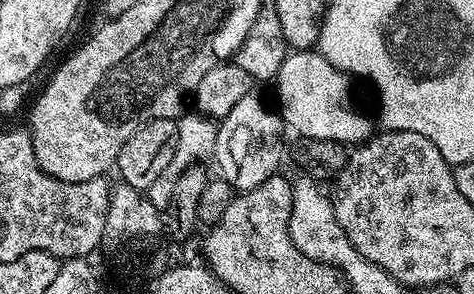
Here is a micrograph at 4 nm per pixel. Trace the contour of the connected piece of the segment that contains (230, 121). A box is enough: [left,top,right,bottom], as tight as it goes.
[215,95,283,193]

